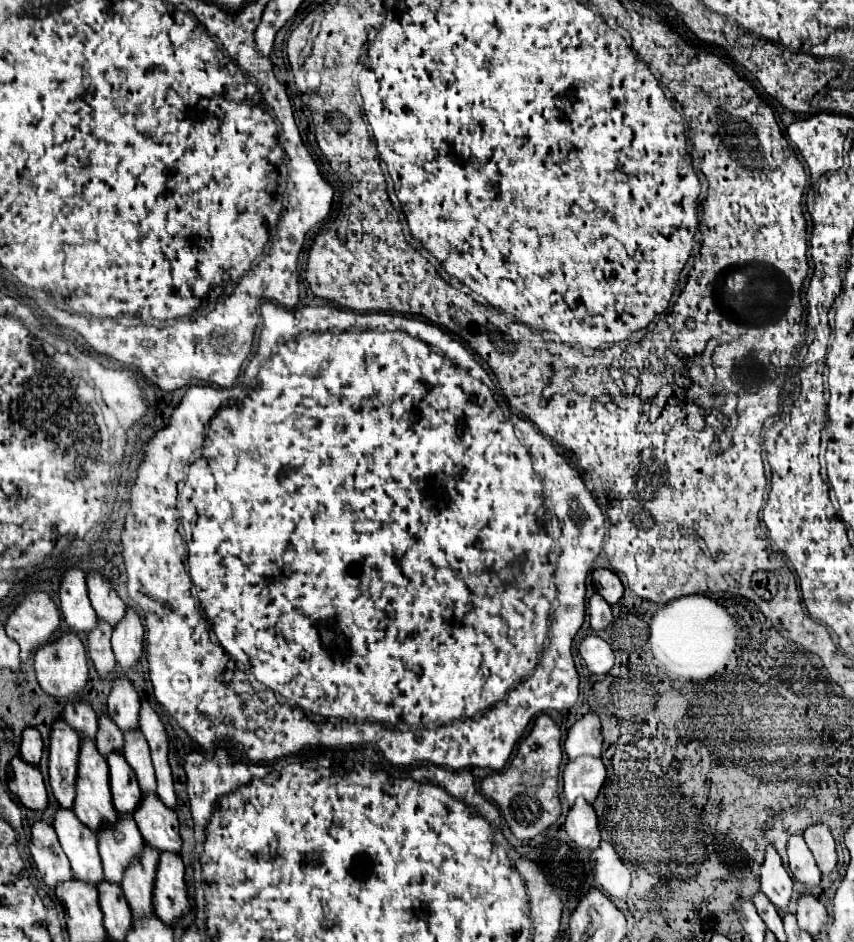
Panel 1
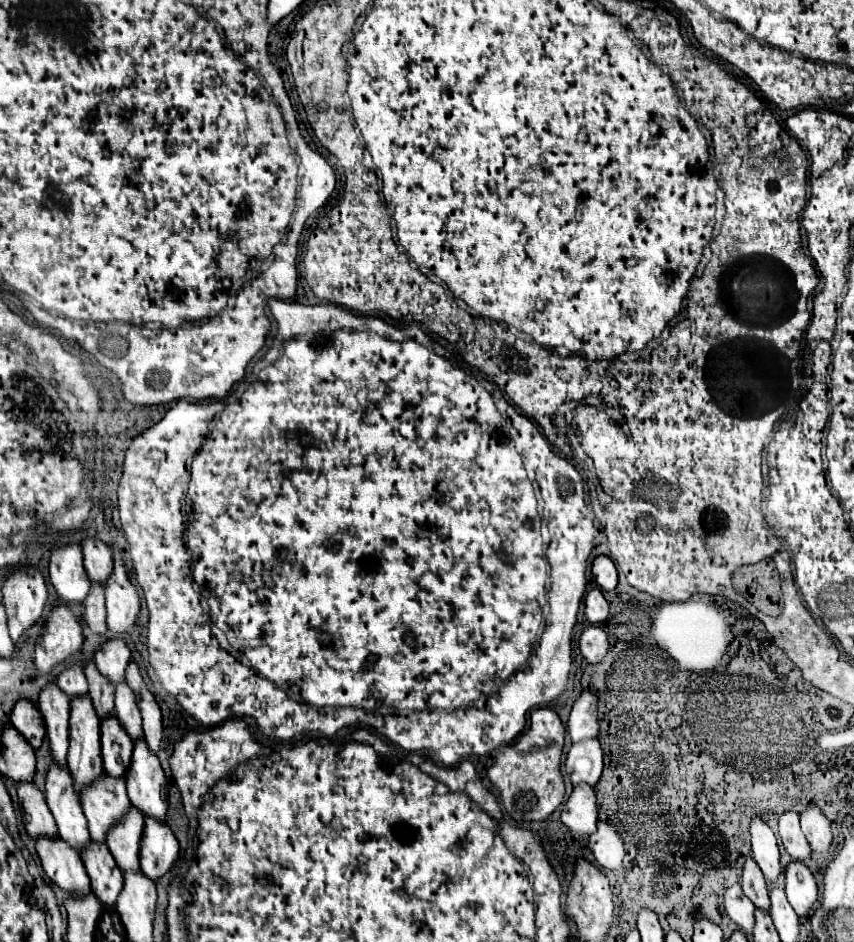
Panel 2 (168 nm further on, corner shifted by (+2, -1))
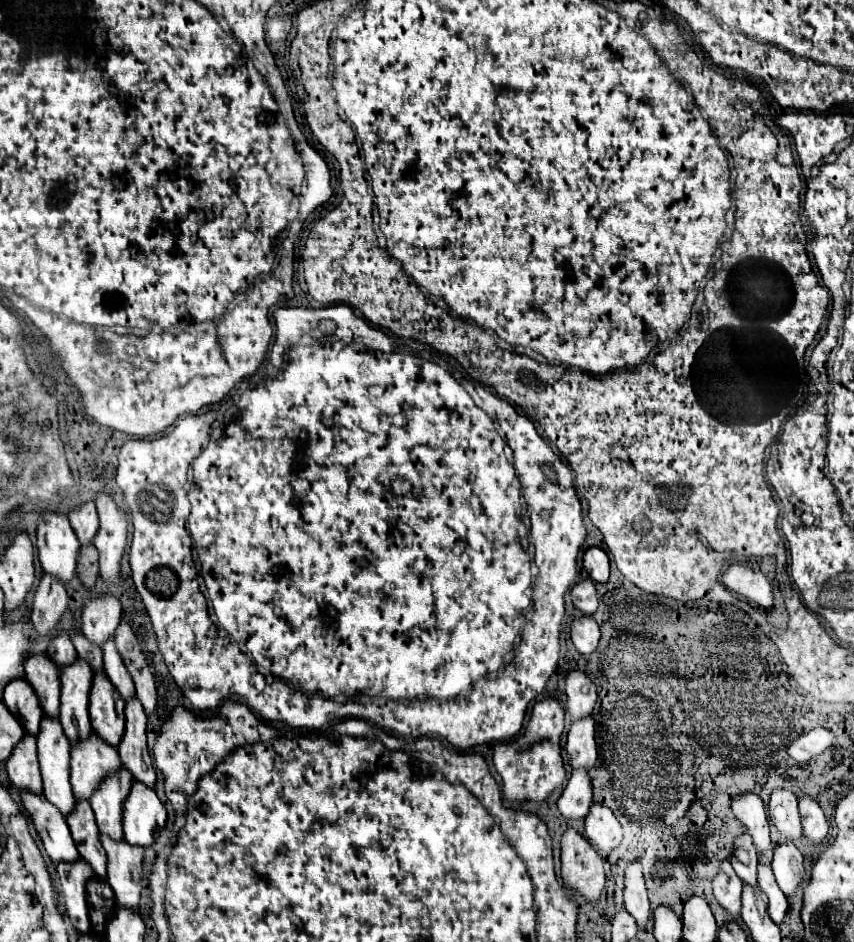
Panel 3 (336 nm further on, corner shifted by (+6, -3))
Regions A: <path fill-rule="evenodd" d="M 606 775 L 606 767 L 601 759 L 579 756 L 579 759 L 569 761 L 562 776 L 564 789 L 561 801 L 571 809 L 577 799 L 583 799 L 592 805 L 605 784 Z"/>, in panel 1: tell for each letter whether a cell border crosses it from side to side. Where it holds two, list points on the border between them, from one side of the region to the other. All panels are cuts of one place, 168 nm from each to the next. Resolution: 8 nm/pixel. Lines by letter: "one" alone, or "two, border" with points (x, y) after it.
A: one

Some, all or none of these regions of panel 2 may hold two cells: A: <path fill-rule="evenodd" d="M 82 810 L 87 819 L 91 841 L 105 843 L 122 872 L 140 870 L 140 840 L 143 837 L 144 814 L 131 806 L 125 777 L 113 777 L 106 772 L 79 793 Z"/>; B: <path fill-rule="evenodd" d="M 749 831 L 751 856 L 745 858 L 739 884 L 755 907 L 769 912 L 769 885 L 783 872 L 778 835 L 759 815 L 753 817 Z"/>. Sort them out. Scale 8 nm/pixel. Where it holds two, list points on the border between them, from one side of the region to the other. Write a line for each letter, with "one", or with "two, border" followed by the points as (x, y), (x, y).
A: two, border (131, 806), (107, 831), (105, 841)
B: two, border (752, 855), (765, 880), (769, 883)

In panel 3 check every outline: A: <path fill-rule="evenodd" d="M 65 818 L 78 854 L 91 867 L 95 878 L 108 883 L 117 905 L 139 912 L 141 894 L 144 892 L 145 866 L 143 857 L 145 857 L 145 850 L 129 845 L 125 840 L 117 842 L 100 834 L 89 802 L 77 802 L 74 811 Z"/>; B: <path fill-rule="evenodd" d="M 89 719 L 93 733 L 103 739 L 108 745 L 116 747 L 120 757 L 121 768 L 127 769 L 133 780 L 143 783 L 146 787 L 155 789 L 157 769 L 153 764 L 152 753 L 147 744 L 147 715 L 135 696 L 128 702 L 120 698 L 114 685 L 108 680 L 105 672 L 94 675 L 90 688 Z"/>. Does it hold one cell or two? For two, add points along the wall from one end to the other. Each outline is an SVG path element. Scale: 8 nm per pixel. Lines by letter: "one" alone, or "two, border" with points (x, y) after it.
A: two, border (100, 834), (99, 839), (106, 856), (107, 881)
B: two, border (125, 702), (123, 734), (117, 748)

